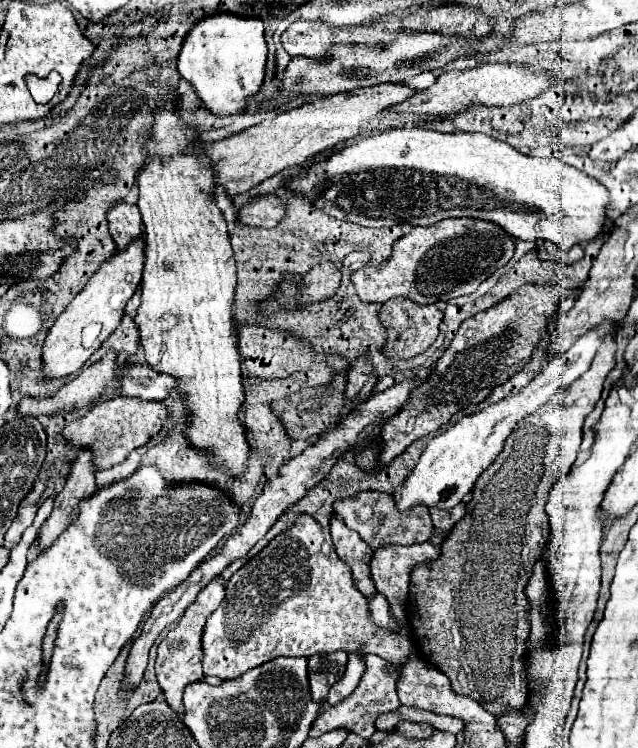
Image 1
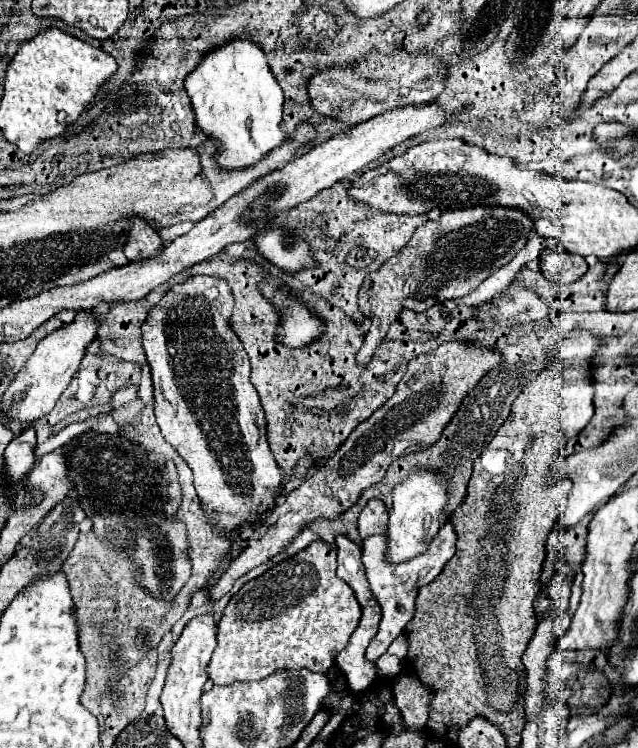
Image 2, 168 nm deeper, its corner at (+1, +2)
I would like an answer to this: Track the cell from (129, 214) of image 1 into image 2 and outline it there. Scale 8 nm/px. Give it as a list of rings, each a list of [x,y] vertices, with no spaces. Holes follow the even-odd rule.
[[[133,219],[133,233],[129,233],[129,241],[125,245],[125,257],[129,261],[141,261],[141,259],[151,259],[161,255],[163,241],[149,225],[143,221]]]

